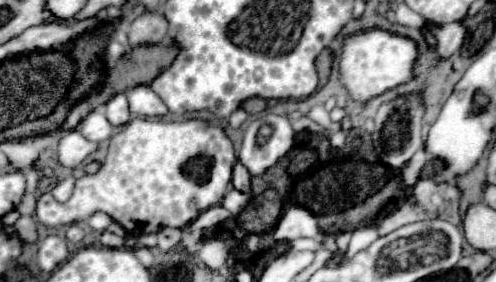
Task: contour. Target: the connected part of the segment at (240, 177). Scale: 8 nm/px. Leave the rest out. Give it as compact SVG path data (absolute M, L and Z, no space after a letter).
M236 161L236 165L234 165L232 185L234 185L234 189L250 195L250 173L246 171L246 167L244 167L240 161Z

